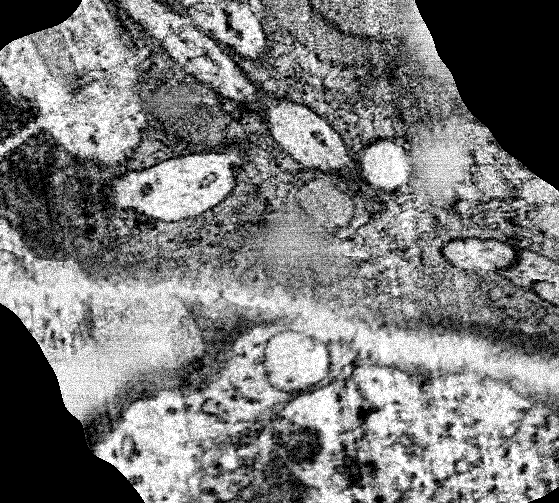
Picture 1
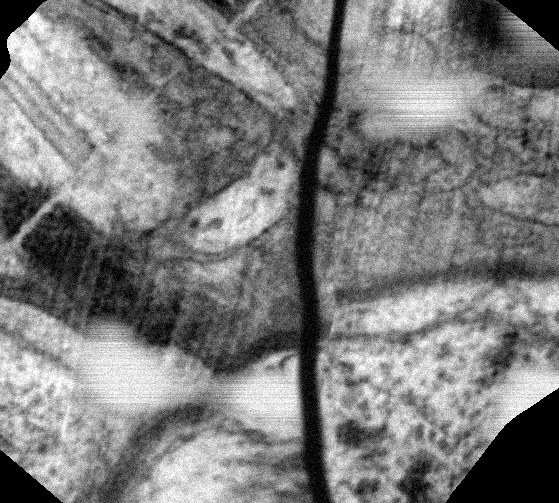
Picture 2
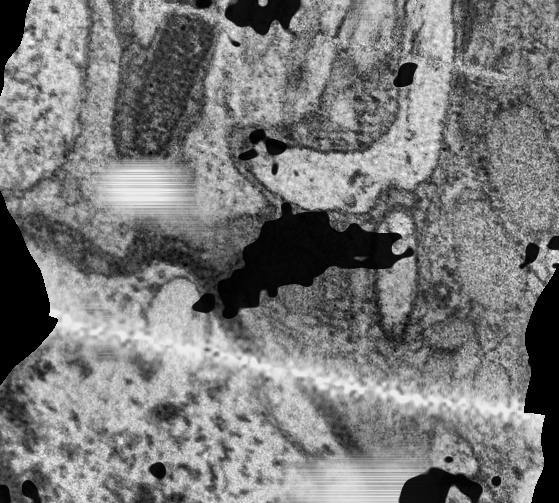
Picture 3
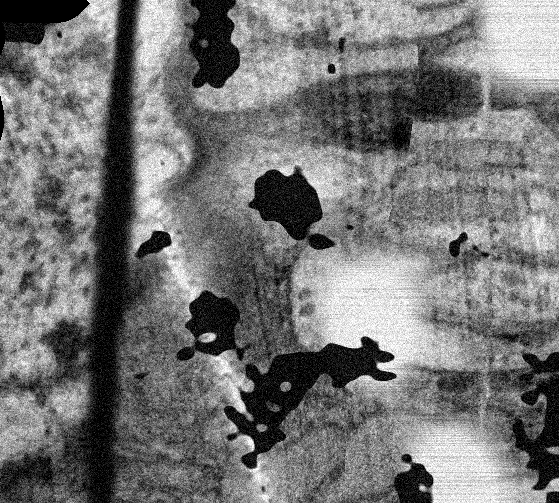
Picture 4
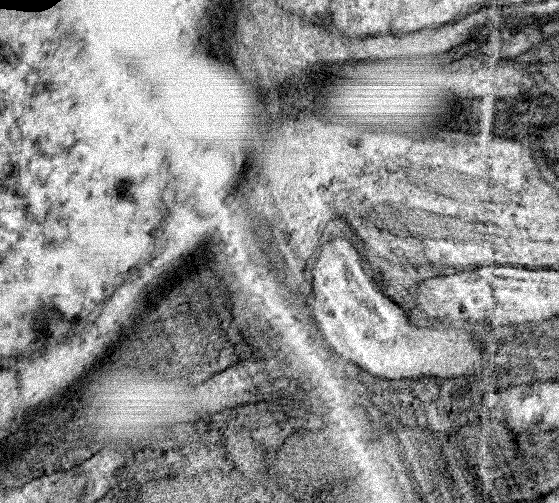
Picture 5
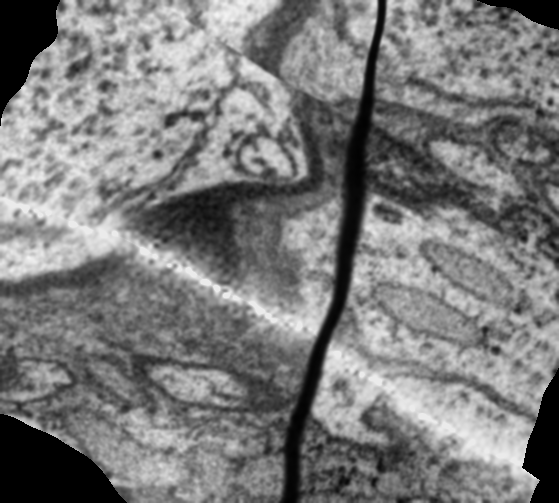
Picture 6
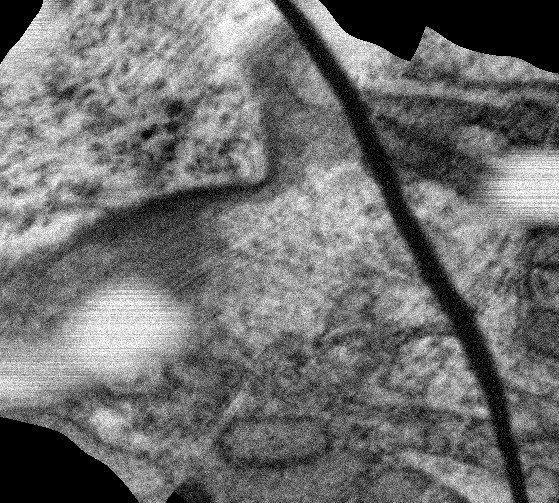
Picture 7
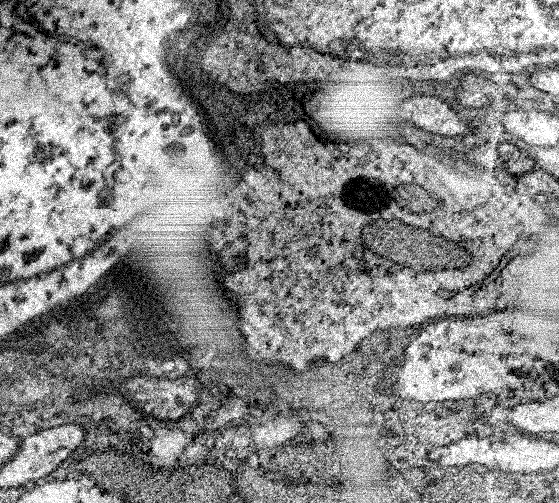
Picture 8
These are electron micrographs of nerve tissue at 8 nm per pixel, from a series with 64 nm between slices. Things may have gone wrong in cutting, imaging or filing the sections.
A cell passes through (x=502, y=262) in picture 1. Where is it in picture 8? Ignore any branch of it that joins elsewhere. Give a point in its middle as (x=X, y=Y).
(x=40, y=454)

